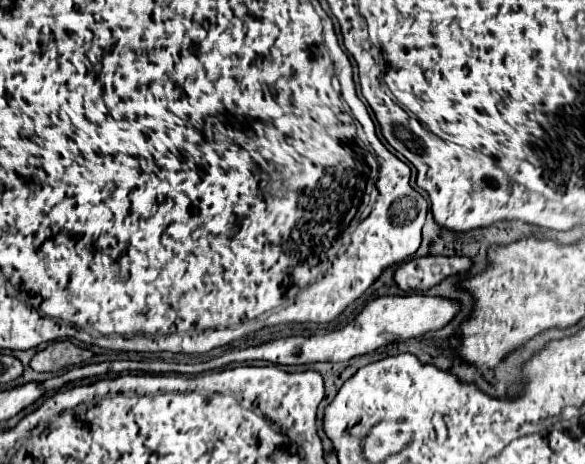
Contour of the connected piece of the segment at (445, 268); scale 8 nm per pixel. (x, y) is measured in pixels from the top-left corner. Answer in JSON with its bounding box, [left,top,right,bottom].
[395,257,473,291]

